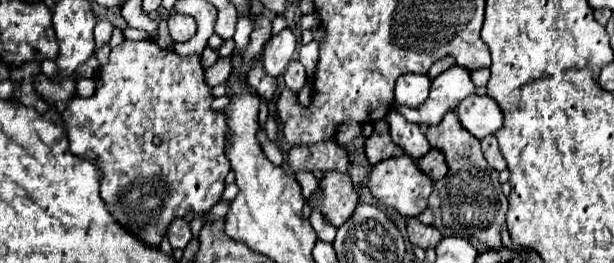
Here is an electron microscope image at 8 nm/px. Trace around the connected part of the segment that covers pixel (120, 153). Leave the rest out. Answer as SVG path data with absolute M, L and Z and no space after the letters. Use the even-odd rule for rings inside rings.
M126 39L120 47L112 49L110 59L106 65L100 67L100 81L96 81L96 91L90 97L78 97L74 95L64 113L62 113L62 121L64 121L64 129L66 129L66 137L70 143L70 151L80 157L80 159L88 159L92 161L100 171L102 171L102 179L100 179L100 197L104 197L104 203L110 211L110 215L124 227L128 229L132 235L140 237L140 241L148 247L160 247L162 237L168 233L170 223L176 217L184 217L188 211L192 213L206 213L210 207L214 207L220 201L220 195L224 191L224 179L230 171L230 161L224 155L224 135L226 135L226 117L220 111L212 111L210 109L212 103L212 95L210 95L210 87L204 83L204 69L200 65L200 55L190 55L190 57L178 57L176 53L172 53L170 49L162 49L158 47L152 39L142 39L142 41L130 41ZM154 137L160 137L162 143L154 145Z

